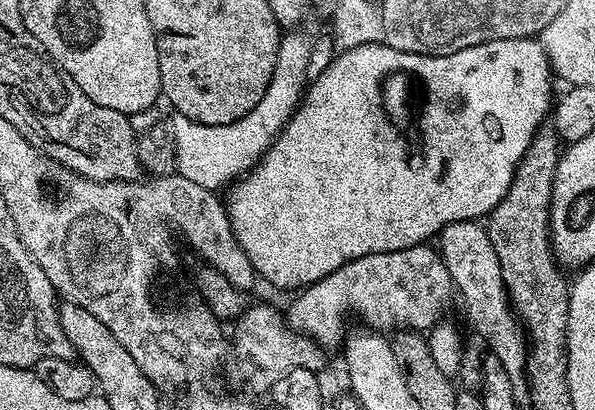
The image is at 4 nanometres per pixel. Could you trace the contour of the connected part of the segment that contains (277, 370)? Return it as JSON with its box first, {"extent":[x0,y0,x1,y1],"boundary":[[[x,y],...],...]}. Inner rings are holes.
{"extent":[229,303,327,393],"boundary":[[[252,303],[245,313],[251,319],[251,332],[243,332],[235,341],[230,341],[229,356],[235,359],[231,372],[247,388],[255,392],[270,393],[273,382],[277,378],[289,374],[289,370],[304,368],[310,372],[322,373],[327,360],[322,351],[314,343],[300,338],[285,323],[285,316],[271,304]]]}

